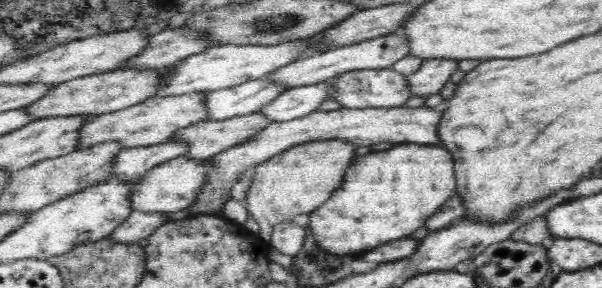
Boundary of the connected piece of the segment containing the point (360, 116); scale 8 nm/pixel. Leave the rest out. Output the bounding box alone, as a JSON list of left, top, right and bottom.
[188,106,442,216]

